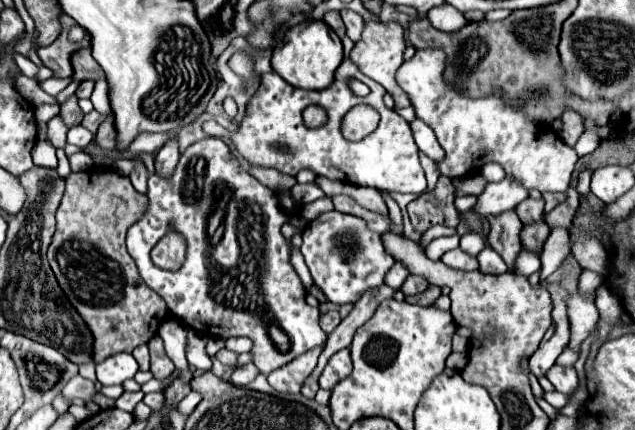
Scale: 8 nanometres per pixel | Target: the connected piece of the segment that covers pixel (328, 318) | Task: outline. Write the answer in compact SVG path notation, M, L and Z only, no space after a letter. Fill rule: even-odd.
M328 311L328 313L324 313L324 315L320 317L320 327L322 327L326 333L332 333L338 323L340 323L338 311Z

